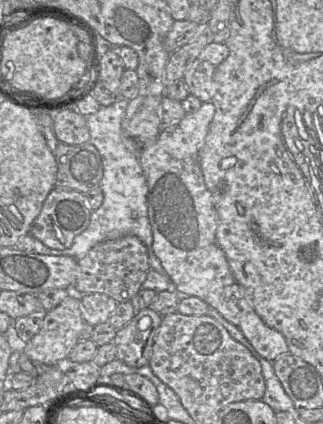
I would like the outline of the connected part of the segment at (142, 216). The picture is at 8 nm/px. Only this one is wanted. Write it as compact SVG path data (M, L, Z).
M121 98L113 104L101 106L97 112L85 116L90 133L90 142L97 148L102 159L101 189L104 195L101 206L92 211L88 227L76 236L72 245L65 250L48 248L34 238L34 253L49 256L67 255L79 260L98 243L123 236L136 236L148 250L150 270L165 273L152 248L153 232L147 211L147 182L139 161L140 145L122 129L122 120L128 102L128 100Z

